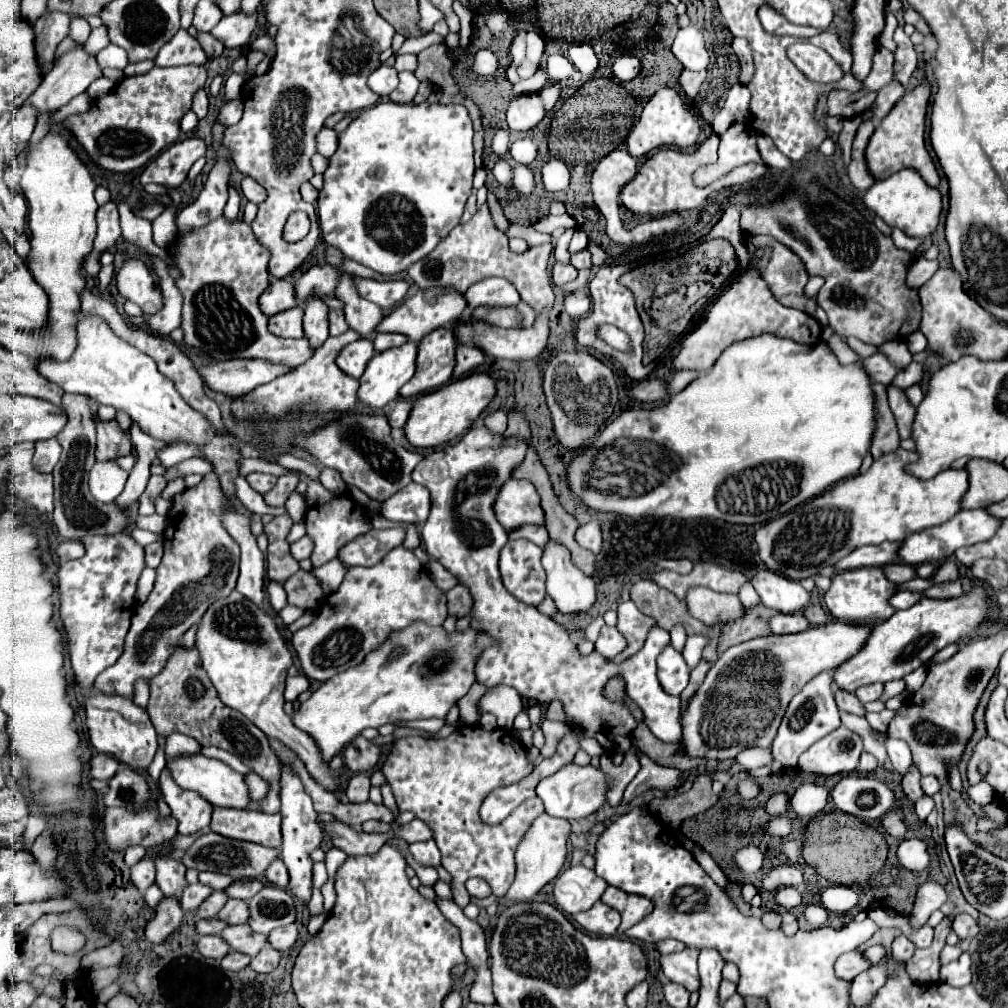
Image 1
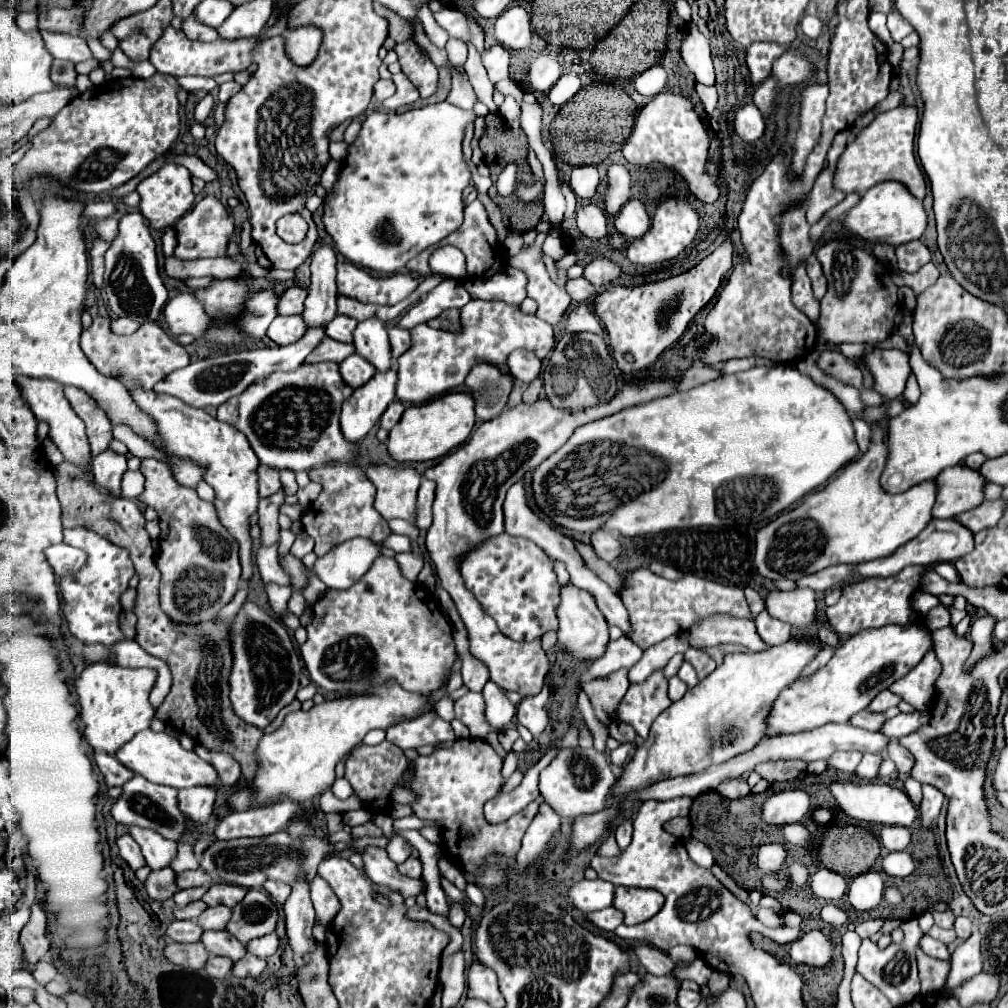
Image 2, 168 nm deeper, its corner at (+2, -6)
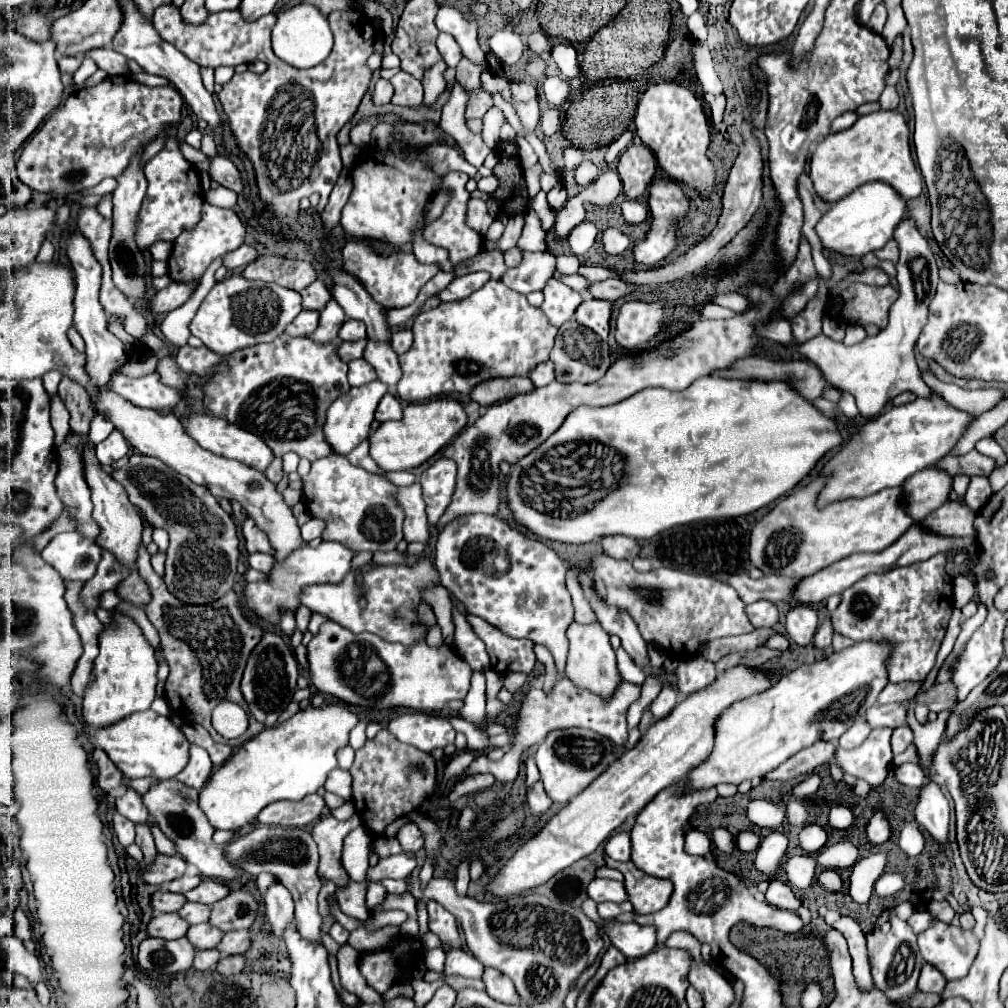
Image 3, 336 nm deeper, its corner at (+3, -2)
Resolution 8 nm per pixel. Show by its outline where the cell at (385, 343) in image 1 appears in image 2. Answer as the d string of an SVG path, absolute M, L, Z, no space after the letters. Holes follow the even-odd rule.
M389 327L389 339L391 339L391 347L393 347L393 361L399 359L409 347L411 347L411 337L407 329L399 329L399 327Z

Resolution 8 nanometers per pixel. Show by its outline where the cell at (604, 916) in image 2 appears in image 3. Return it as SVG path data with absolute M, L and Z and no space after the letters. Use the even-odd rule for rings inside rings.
M624 901L624 903L600 903L598 905L598 915L606 921L610 921L612 917L620 915L620 913L626 913L626 911L632 911L632 905L630 901Z

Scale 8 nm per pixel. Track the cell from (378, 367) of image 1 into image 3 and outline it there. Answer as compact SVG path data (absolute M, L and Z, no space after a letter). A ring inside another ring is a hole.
M372 381L372 383L366 383L366 385L360 385L360 387L352 387L348 391L348 395L342 395L338 397L328 413L326 413L326 425L324 425L324 433L326 433L326 441L336 449L336 453L340 455L346 455L350 453L356 445L360 445L366 437L368 437L368 431L370 431L370 423L374 421L374 411L380 403L380 399L388 393L388 385L382 383L382 381Z

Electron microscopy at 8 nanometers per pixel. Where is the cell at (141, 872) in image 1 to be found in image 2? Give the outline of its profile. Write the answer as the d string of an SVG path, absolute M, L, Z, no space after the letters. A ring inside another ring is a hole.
M123 833L121 837L117 837L117 847L121 857L129 863L129 867L135 871L139 867L143 867L143 853L139 853L139 845L135 845L135 841L131 839L131 835Z

